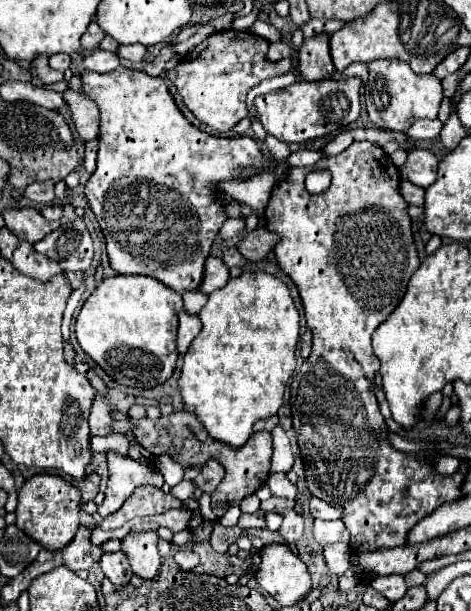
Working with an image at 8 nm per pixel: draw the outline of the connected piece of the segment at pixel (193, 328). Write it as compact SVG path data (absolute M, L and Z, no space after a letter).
M182 311L180 315L178 315L178 319L180 319L180 325L178 325L178 337L176 337L176 345L178 345L178 359L180 359L180 363L182 363L182 357L184 357L184 353L188 351L188 347L190 347L190 343L194 341L194 337L200 333L200 329L202 329L202 323L200 323L200 319L194 315L188 315L186 311Z

